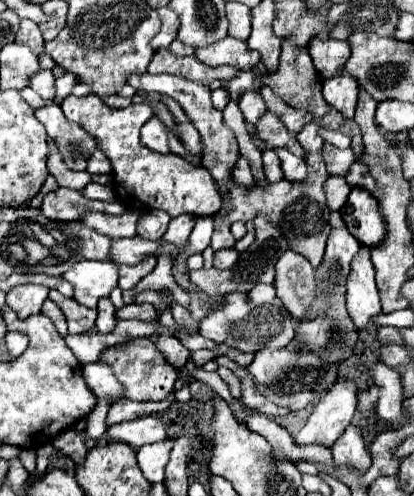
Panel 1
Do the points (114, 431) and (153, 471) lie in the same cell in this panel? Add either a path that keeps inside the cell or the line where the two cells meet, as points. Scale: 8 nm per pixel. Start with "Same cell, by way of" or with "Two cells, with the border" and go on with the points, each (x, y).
Two cells, with the border (136, 450), (139, 447), (145, 445), (152, 445), (153, 443), (168, 441), (170, 438)

